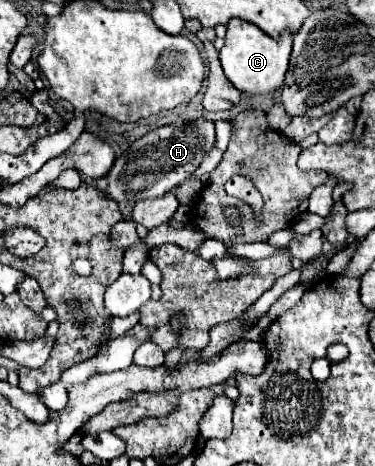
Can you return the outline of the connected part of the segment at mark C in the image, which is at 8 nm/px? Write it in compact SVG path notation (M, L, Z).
M232 18L228 22L226 32L226 44L220 50L220 62L224 68L226 78L244 94L256 96L256 94L268 94L272 90L282 88L284 76L288 70L288 58L292 52L292 34L290 30L282 30L278 38L270 38L264 30L258 26Z

